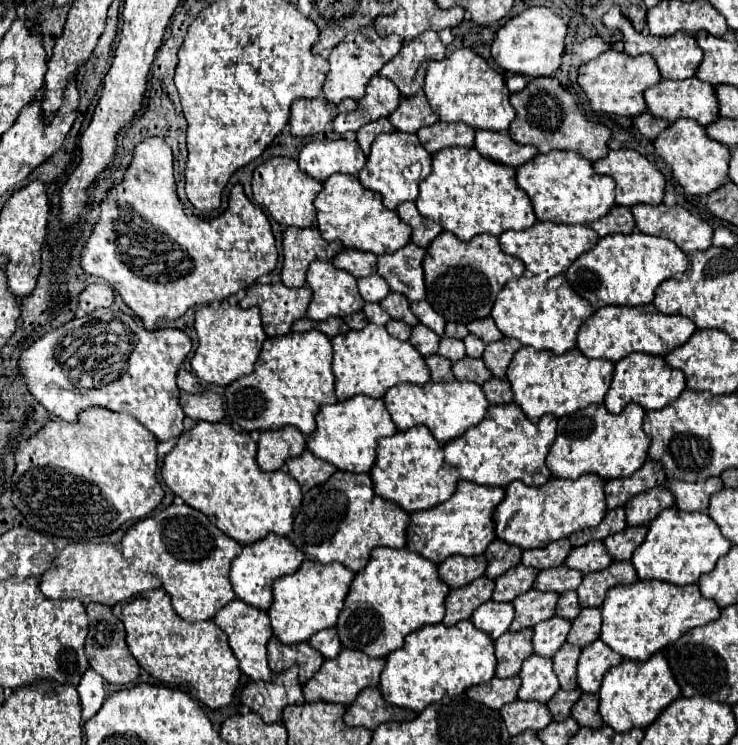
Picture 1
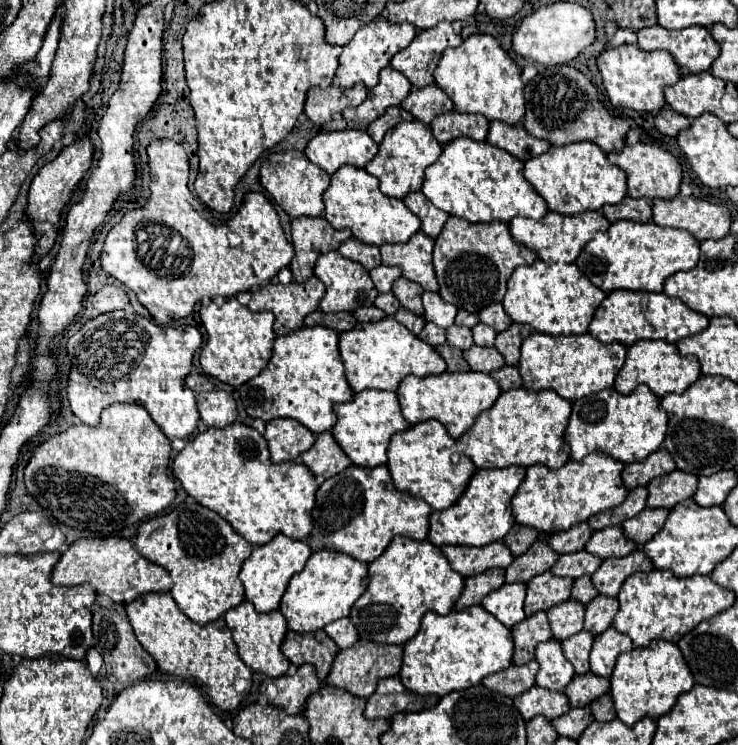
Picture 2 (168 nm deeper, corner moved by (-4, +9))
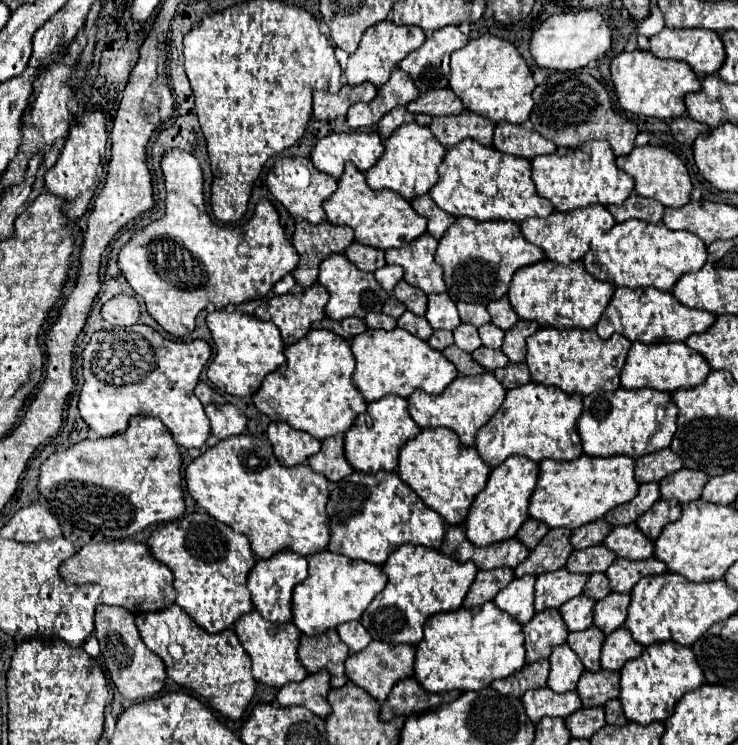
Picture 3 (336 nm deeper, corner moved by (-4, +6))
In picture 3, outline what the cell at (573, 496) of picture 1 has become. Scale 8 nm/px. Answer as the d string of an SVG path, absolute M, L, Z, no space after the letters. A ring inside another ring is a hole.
M580 456L570 462L542 460L538 484L530 498L528 514L534 520L544 522L548 528L580 528L588 522L600 520L606 512L620 504L630 502L638 492L634 480L634 460L628 456L614 458L590 458Z

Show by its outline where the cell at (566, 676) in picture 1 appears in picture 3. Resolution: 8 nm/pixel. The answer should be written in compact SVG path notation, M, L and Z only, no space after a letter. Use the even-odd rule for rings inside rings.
M590 626L584 632L572 632L568 636L568 646L578 654L584 668L588 672L600 672L600 648L604 642L604 634L600 628Z

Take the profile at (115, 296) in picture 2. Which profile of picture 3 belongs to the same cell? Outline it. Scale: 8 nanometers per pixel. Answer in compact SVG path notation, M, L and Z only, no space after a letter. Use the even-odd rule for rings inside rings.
M114 296L106 304L102 304L100 314L110 324L136 324L140 318L140 306L134 296Z

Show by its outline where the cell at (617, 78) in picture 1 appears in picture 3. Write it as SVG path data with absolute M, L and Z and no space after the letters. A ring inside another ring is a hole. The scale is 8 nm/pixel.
M632 50L632 52L620 52L610 62L610 74L612 84L618 94L620 108L642 114L642 116L654 116L662 120L670 120L676 116L682 116L686 106L682 102L684 94L696 92L700 86L698 76L688 68L688 64L678 60L662 60L652 56L646 50Z

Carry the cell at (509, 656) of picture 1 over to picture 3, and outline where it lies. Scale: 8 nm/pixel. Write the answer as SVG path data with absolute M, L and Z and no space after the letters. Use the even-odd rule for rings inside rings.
M558 610L536 612L534 618L524 624L524 646L526 646L526 664L532 664L540 658L548 658L552 646L564 644L568 630L560 620Z

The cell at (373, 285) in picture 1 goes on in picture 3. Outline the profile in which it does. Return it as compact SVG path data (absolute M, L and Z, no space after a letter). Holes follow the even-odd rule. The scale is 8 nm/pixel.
M384 266L384 268L378 268L374 272L374 276L376 276L376 282L390 294L394 290L394 286L402 280L404 270L400 266Z

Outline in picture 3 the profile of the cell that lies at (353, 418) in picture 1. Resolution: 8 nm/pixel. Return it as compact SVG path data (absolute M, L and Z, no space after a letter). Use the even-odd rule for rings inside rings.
M384 396L368 404L364 414L358 414L356 424L344 434L344 456L352 464L354 470L376 474L380 470L394 472L398 466L398 450L404 442L414 438L420 432L420 426L410 418L408 404L400 396ZM368 418L368 424L366 424Z

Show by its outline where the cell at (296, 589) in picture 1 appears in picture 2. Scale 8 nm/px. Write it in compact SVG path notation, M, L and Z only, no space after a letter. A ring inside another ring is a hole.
M320 549L312 553L304 571L296 573L290 579L288 589L280 603L280 613L286 617L288 629L296 633L312 633L312 631L324 629L324 625L336 619L348 617L352 605L366 591L366 587L368 587L366 563L332 549Z

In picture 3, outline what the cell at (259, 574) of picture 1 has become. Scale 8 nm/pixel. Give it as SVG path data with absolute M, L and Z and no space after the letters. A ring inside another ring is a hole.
M282 550L276 552L272 558L258 560L256 566L248 574L248 590L252 594L252 604L254 610L260 612L260 616L268 622L290 622L290 602L292 602L292 588L300 584L308 576L308 562L304 556L292 552L292 550Z

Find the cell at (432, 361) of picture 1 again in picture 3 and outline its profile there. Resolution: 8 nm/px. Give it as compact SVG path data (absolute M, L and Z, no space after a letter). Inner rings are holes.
M456 346L444 348L442 354L458 368L460 374L482 374L482 372L486 372L484 368L480 368L480 364L476 364L476 362L472 360L470 354L460 352L460 348L456 348Z

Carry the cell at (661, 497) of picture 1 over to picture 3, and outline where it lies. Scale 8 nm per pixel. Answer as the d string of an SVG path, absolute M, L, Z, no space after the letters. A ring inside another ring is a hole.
M682 468L660 480L660 496L662 500L678 500L680 504L686 504L700 498L706 482L708 476L704 472Z

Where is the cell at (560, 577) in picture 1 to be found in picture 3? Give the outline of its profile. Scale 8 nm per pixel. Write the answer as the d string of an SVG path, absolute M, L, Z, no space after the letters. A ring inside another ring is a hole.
M592 546L586 550L574 550L566 562L566 570L574 574L606 572L614 560L616 560L616 554L612 554L608 548Z

